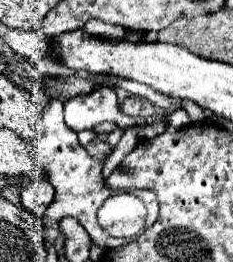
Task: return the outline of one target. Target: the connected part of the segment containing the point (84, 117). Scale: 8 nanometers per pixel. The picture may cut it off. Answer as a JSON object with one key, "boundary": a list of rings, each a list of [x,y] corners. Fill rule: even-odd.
{"boundary":[[[97,88],[87,96],[75,96],[65,102],[65,124],[75,130],[93,130],[101,122],[115,122],[126,130],[136,124],[145,124],[148,121],[139,118],[129,118],[121,114],[117,96],[111,88]]]}

